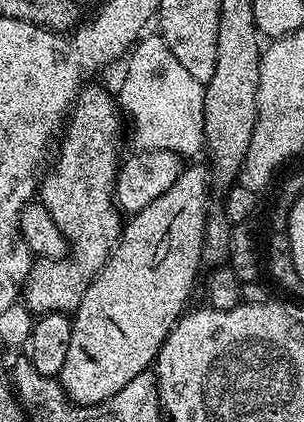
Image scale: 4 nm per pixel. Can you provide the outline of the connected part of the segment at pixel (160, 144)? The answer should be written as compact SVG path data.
M151 33L140 37L126 59L127 71L123 74L119 94L117 90L117 105L126 121L127 118L131 121L131 138L139 150L168 150L180 156L195 154L205 146L204 83L193 80L177 61L177 56L169 52L169 44L165 44L158 33Z

